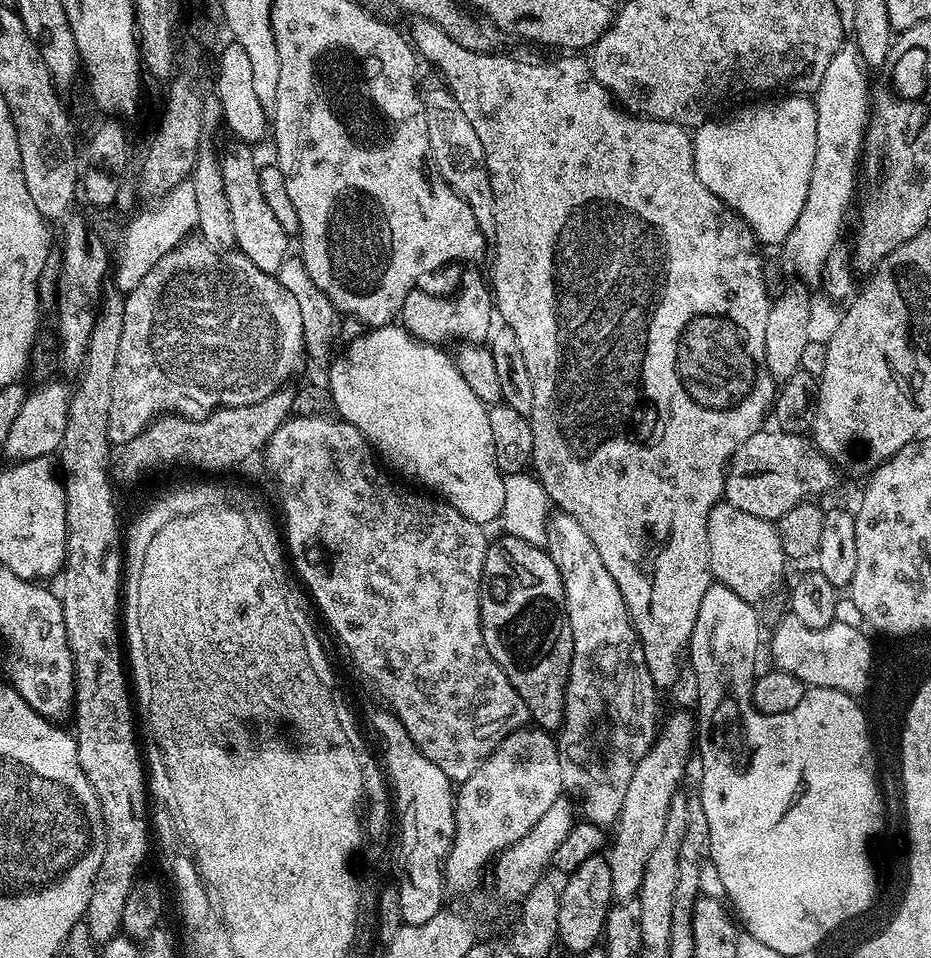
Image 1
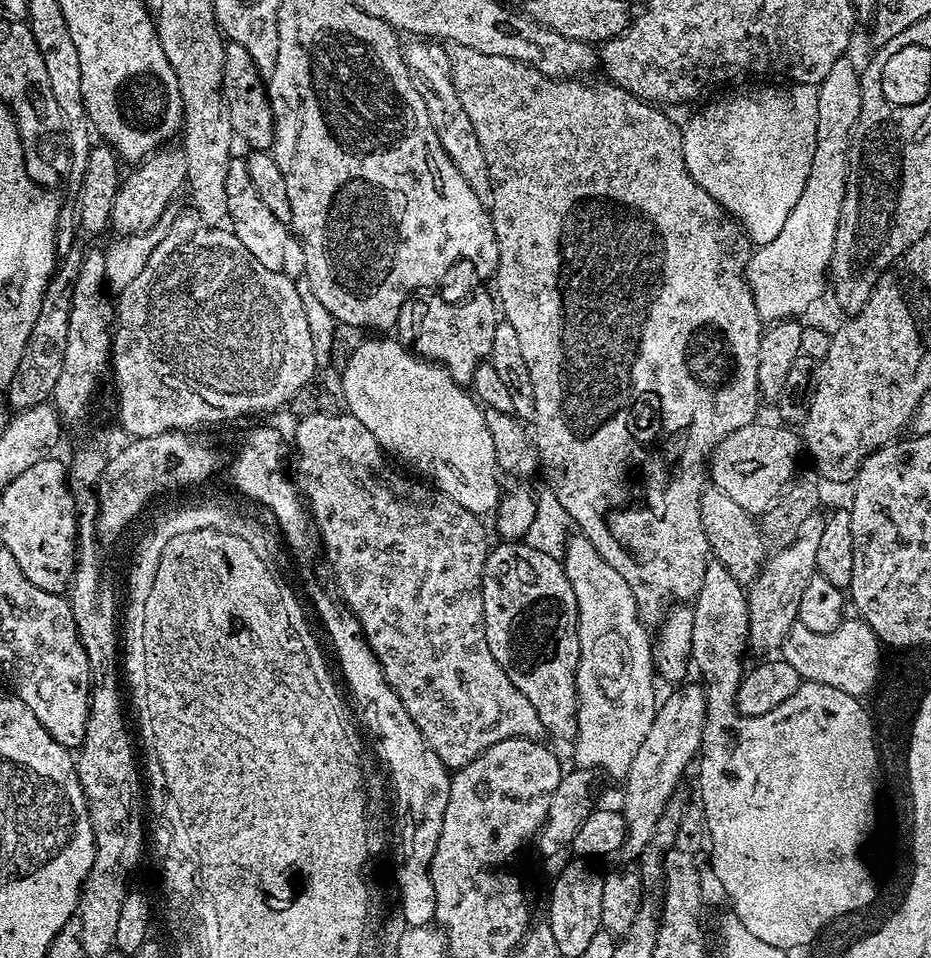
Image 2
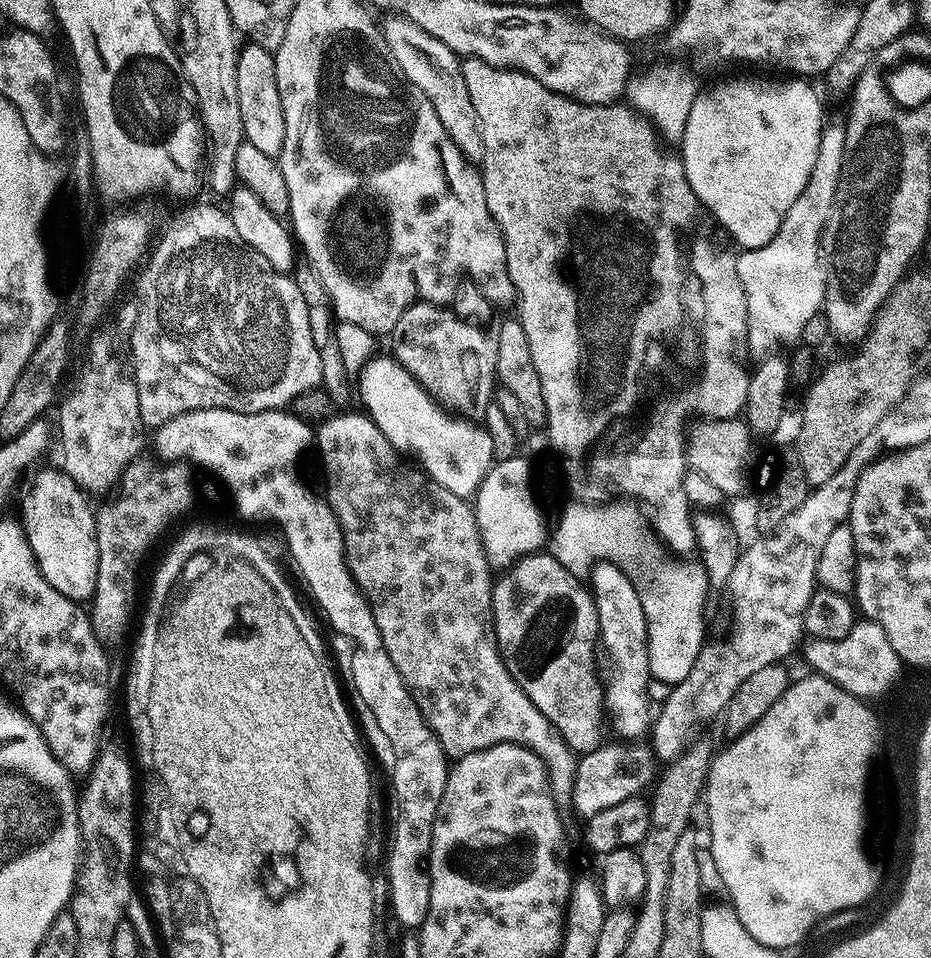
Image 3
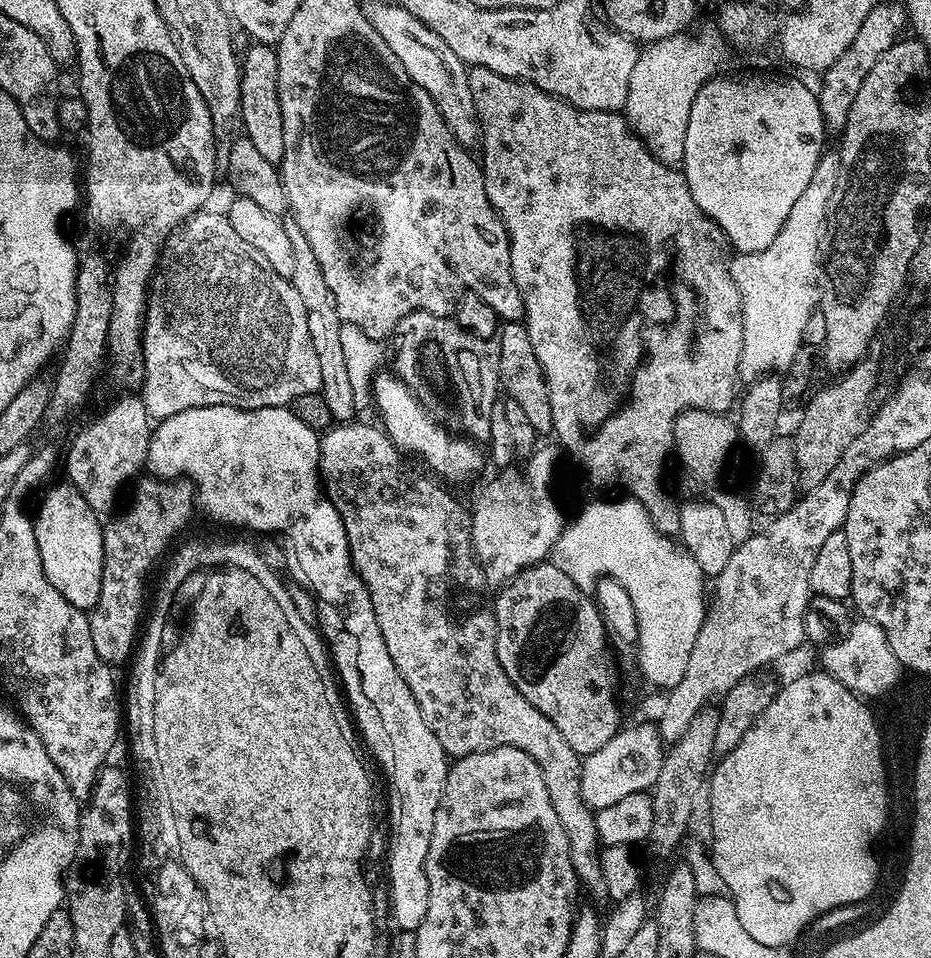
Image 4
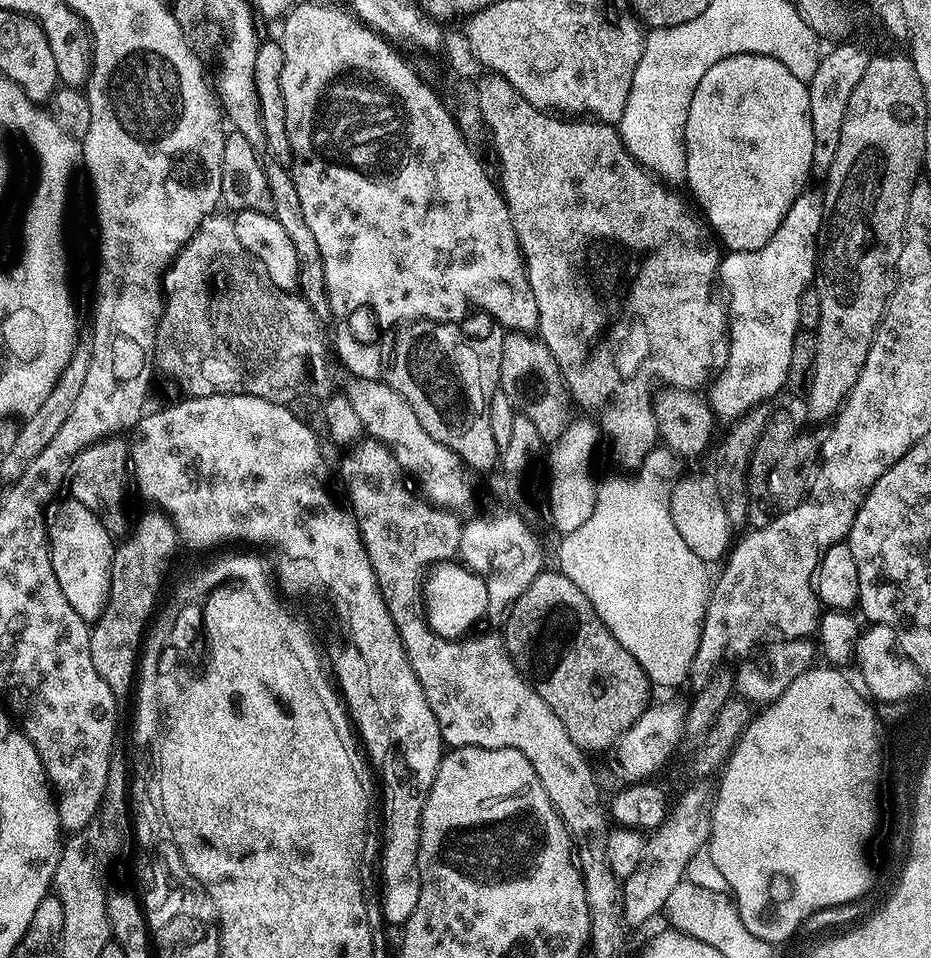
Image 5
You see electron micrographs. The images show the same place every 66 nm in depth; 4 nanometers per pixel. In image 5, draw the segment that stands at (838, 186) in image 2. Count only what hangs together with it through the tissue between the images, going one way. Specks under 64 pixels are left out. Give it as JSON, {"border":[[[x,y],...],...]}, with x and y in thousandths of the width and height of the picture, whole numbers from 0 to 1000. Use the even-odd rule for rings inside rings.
{"border":[[[865,198],[859,201],[858,207],[851,212],[849,219],[844,223],[844,228],[836,236],[836,240],[827,248],[827,253],[817,260],[810,261],[809,263],[788,263],[783,262],[781,266],[773,272],[773,287],[772,291],[782,300],[781,312],[784,314],[784,360],[782,362],[782,378],[779,381],[777,388],[768,396],[769,401],[769,422],[767,418],[767,430],[770,435],[789,436],[796,434],[798,430],[803,430],[807,426],[814,422],[828,419],[828,413],[834,413],[846,400],[846,387],[849,386],[849,365],[853,361],[853,353],[855,348],[860,346],[858,336],[858,315],[865,312],[868,304],[868,295],[873,295],[874,289],[879,284],[879,252],[883,246],[883,239],[885,236],[885,206],[880,199],[871,200]]]}

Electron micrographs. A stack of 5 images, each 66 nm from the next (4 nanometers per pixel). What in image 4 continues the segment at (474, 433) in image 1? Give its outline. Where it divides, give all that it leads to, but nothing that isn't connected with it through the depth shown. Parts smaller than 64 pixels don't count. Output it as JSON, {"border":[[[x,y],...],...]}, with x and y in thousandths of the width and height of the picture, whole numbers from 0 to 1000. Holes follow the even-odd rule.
{"border":[[[420,387],[411,388],[401,396],[397,413],[398,416],[404,416],[404,426],[412,437],[410,446],[422,463],[435,473],[444,472],[445,475],[452,476],[465,489],[463,492],[469,498],[478,497],[473,498],[478,502],[487,501],[490,505],[498,505],[506,497],[513,496],[516,487],[522,484],[522,476],[517,465],[506,458],[495,457],[476,443],[472,443],[449,414],[433,401],[429,392]]]}

